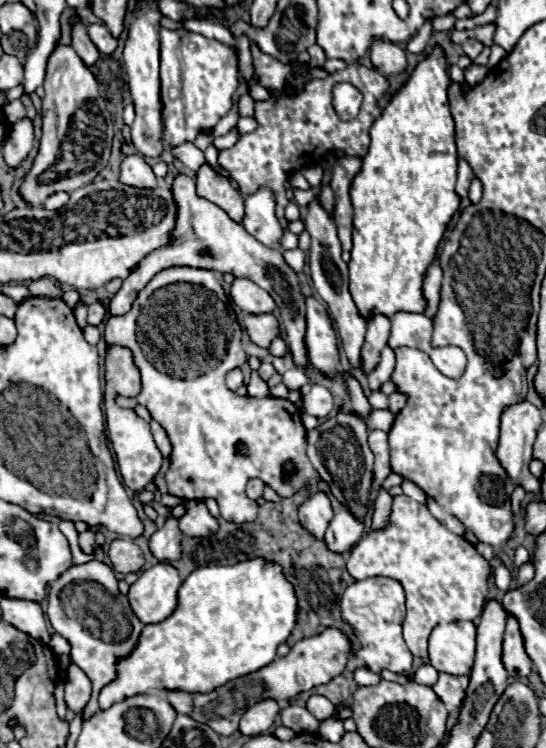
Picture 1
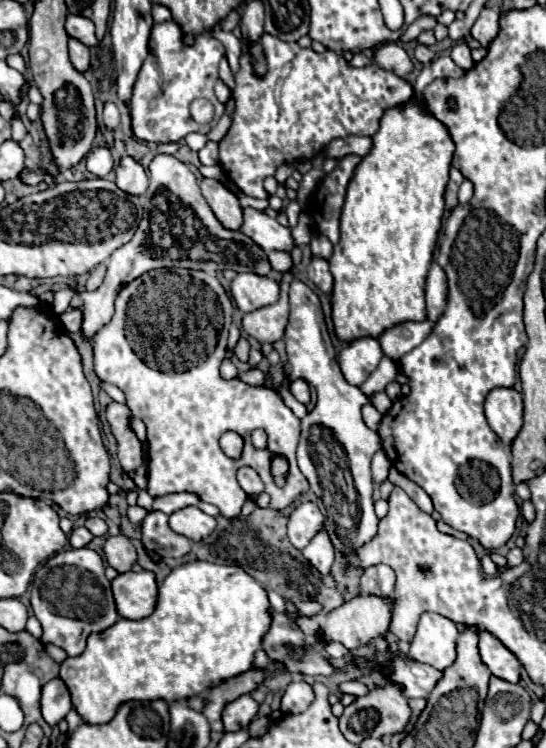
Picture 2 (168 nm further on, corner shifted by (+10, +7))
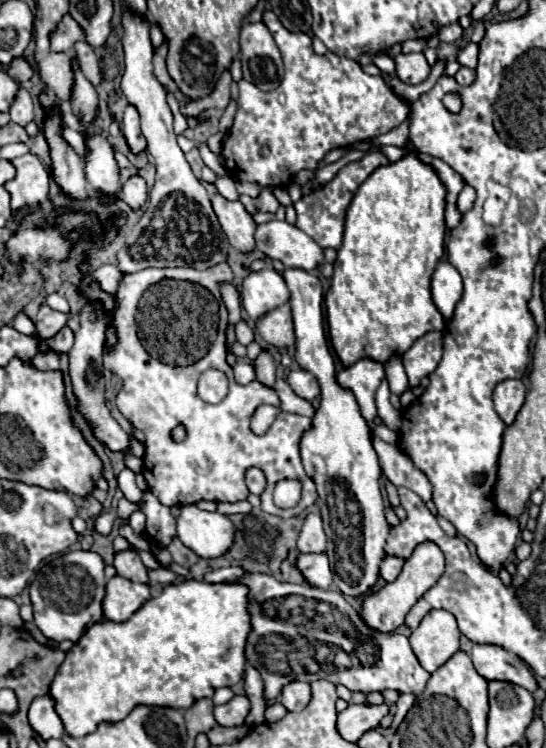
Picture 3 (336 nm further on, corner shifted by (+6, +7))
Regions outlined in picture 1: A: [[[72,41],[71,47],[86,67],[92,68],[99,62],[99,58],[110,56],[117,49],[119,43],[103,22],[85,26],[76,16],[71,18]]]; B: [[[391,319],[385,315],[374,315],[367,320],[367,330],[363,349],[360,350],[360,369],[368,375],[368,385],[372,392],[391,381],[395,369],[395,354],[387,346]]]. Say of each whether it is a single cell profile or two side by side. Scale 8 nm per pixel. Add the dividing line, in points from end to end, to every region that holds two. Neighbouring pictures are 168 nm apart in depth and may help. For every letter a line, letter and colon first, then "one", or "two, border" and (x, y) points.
A: two, border (86, 26), (85, 30), (89, 40), (102, 56)
B: two, border (387, 346), (381, 351), (375, 367), (367, 374)

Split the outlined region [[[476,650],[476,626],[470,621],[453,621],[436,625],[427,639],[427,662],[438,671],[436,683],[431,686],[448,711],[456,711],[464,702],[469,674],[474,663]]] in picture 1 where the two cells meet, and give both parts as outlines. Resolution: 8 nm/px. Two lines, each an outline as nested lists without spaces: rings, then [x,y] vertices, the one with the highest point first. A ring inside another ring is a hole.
[[[470,621],[436,625],[427,639],[427,662],[439,673],[469,676],[476,650],[476,626]]]
[[[438,672],[436,683],[431,686],[431,689],[444,703],[446,710],[456,711],[464,702],[468,682],[469,676],[456,676]]]

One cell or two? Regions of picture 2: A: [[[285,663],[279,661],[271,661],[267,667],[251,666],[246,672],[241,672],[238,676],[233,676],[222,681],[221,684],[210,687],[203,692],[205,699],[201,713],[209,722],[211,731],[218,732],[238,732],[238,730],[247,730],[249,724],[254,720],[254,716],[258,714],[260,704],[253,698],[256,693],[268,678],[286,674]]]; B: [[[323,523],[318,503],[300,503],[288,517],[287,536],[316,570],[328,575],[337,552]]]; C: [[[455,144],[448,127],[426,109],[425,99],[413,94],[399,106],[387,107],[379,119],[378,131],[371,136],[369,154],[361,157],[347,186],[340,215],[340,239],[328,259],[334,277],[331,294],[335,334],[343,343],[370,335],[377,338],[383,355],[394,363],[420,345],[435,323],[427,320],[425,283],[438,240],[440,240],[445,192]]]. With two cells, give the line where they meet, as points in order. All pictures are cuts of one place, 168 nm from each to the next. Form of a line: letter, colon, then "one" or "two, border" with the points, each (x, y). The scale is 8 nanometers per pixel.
A: two, border (252, 695), (244, 694), (231, 701), (222, 710), (221, 720), (224, 731)
B: two, border (323, 527), (311, 538), (301, 550)
C: two, border (426, 319), (400, 321), (384, 329), (377, 338)

